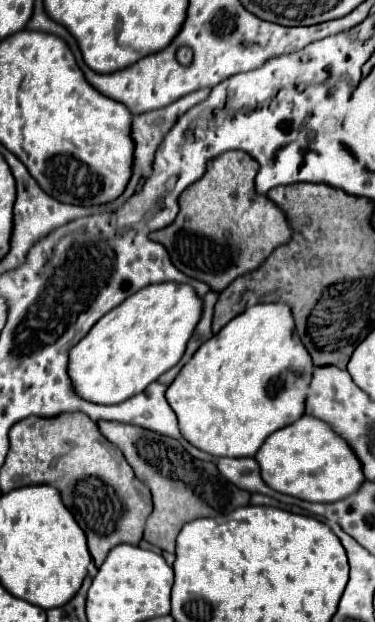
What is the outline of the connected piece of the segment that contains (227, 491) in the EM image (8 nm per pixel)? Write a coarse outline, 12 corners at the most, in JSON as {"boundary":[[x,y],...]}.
{"boundary":[[98,422],[150,488],[144,540],[174,552],[194,518],[248,506],[178,440]]}

